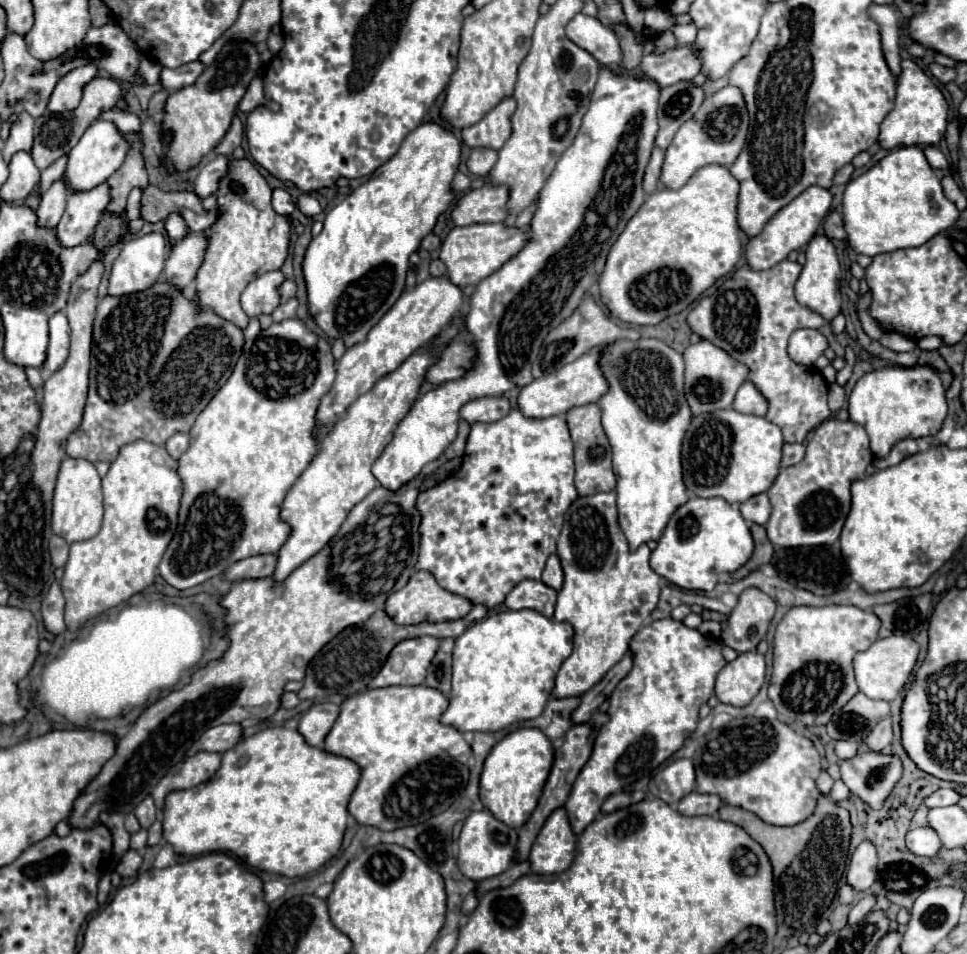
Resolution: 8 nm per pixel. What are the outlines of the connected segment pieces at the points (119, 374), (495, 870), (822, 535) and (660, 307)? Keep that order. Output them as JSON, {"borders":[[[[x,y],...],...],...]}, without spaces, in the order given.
{"borders":[[[[165,280],[155,282],[153,286],[149,286],[143,292],[135,292],[135,294],[127,294],[127,296],[105,296],[99,306],[97,306],[97,314],[95,314],[95,322],[93,322],[93,348],[91,348],[91,374],[89,374],[89,398],[87,398],[87,406],[85,406],[85,416],[81,426],[69,436],[67,440],[67,454],[71,458],[85,458],[89,462],[113,462],[119,454],[119,448],[135,442],[135,440],[147,440],[153,444],[165,444],[173,434],[177,432],[189,432],[197,414],[205,410],[205,406],[211,402],[211,398],[215,396],[215,392],[221,388],[221,380],[225,384],[225,380],[231,376],[239,356],[241,356],[241,348],[243,348],[243,332],[241,328],[237,328],[233,322],[227,322],[223,318],[219,318],[213,310],[205,310],[201,308],[197,302],[189,300],[183,296],[181,290],[177,290],[175,286],[167,284]]],[[[489,810],[471,812],[467,820],[463,822],[463,830],[459,836],[459,854],[457,854],[457,866],[459,870],[471,878],[473,882],[481,882],[485,878],[493,878],[509,868],[509,864],[515,858],[515,844],[517,844],[517,832],[497,818],[489,814]]],[[[829,418],[829,422],[817,426],[807,440],[805,458],[797,466],[783,468],[767,490],[773,506],[769,524],[765,526],[769,540],[781,548],[835,544],[851,508],[849,488],[855,480],[865,478],[871,462],[869,436],[861,424]]],[[[703,166],[679,190],[657,190],[647,196],[637,214],[611,246],[605,270],[599,276],[601,300],[611,314],[631,324],[659,324],[663,318],[685,310],[697,296],[711,288],[721,276],[731,272],[741,258],[741,240],[737,226],[739,182],[727,166]]]]}

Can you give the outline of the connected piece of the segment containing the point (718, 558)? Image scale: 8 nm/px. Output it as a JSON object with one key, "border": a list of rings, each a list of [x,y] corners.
{"border":[[[691,498],[671,516],[657,548],[651,552],[651,568],[685,590],[711,592],[721,574],[741,568],[753,554],[753,538],[749,524],[741,512],[723,498]]]}

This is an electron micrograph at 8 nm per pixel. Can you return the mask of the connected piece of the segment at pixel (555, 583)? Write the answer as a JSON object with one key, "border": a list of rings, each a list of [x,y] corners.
{"border":[[[557,554],[549,556],[541,580],[543,580],[547,586],[551,586],[553,590],[557,590],[557,592],[561,590],[561,586],[563,586],[563,570],[561,570],[561,562],[559,562]]]}

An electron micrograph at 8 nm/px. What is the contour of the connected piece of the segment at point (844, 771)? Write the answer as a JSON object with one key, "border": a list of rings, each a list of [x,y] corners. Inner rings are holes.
{"border":[[[865,752],[841,762],[841,780],[873,810],[883,808],[901,776],[903,764],[895,754]]]}

